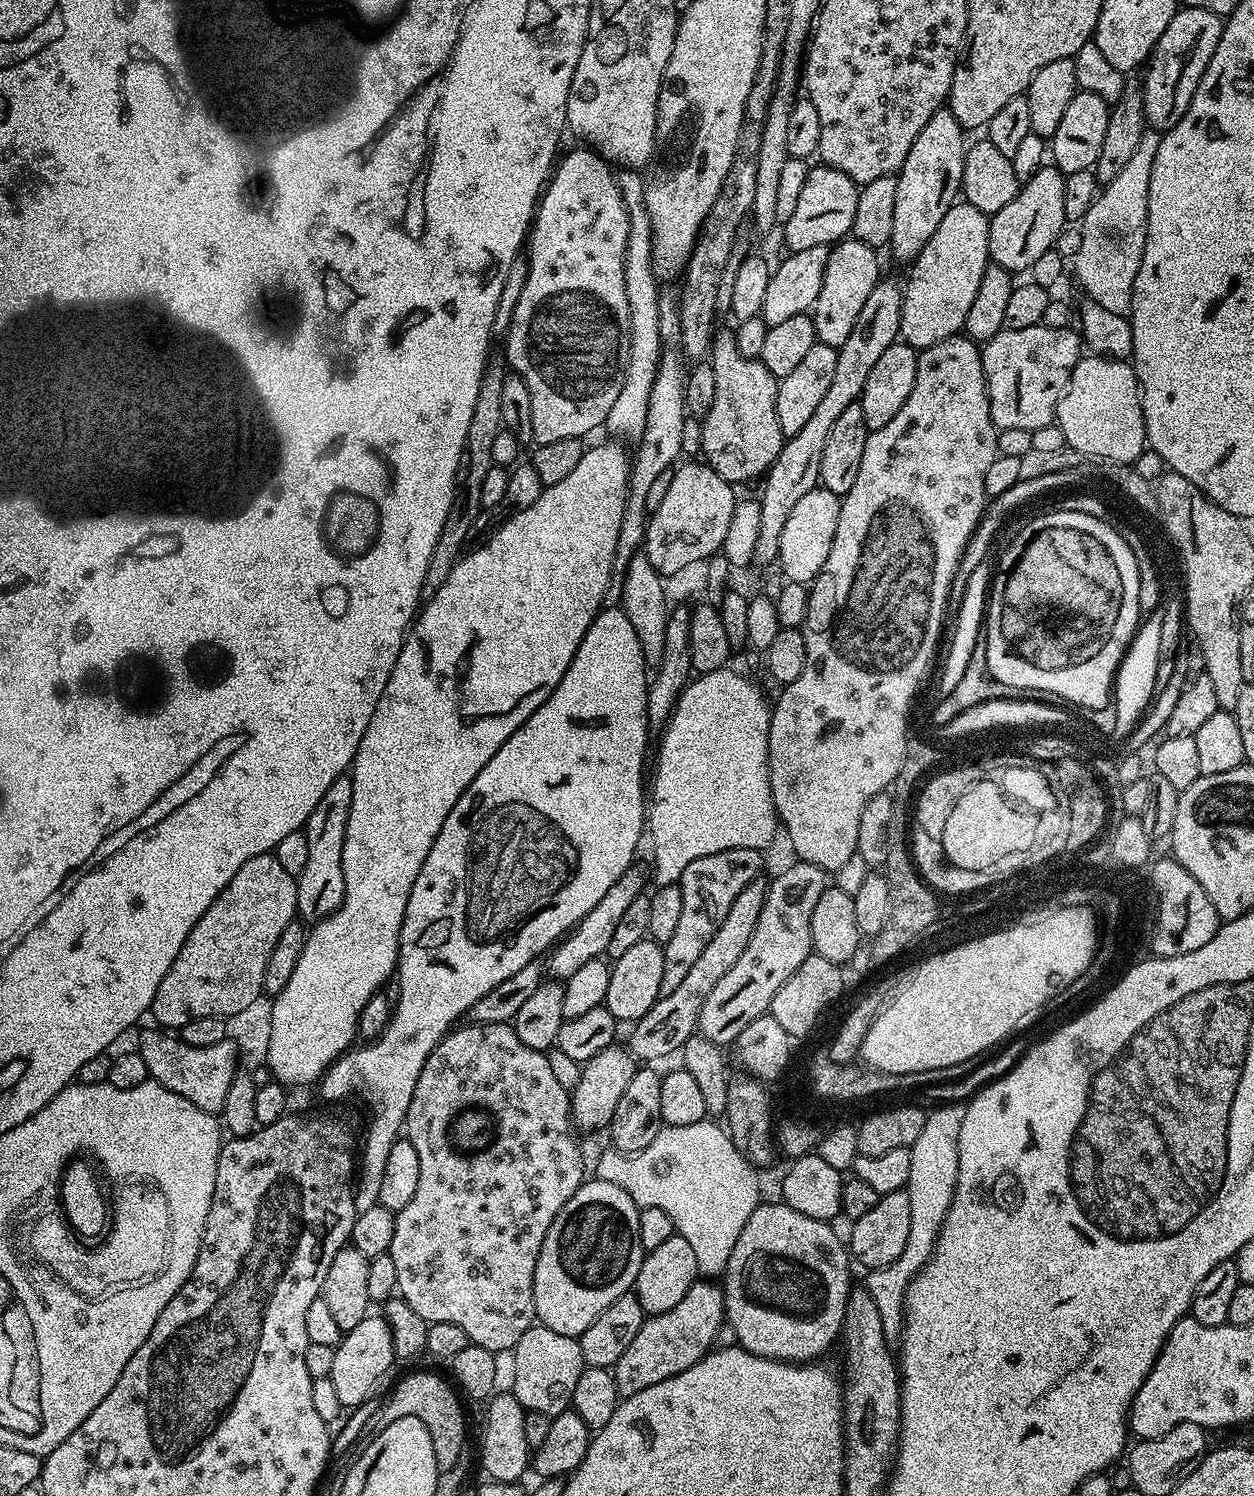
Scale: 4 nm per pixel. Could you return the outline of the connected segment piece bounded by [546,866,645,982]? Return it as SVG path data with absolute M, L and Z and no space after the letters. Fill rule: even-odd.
M633 866L624 871L622 878L618 878L618 882L614 882L614 886L606 890L606 898L602 898L602 902L598 902L598 906L594 906L594 910L590 910L590 914L586 914L586 918L582 918L582 922L576 925L569 935L563 937L547 955L547 975L553 981L563 982L570 978L570 974L575 974L584 963L601 959L607 953L610 938L622 919L622 913L634 903L634 898L641 896L644 891L643 870L639 866Z

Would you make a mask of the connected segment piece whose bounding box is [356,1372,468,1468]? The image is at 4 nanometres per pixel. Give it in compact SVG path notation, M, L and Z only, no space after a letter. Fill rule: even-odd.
M412 1372L409 1376L402 1377L393 1386L392 1393L365 1418L364 1425L356 1436L357 1445L374 1442L374 1438L378 1438L378 1434L382 1434L390 1422L398 1422L398 1418L418 1418L418 1422L422 1422L430 1434L437 1465L453 1468L465 1455L464 1439L468 1436L468 1424L464 1421L464 1408L460 1405L461 1397L457 1389L445 1380L432 1372Z

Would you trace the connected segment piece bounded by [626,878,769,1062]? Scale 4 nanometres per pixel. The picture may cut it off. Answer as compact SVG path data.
M764 878L752 880L734 898L726 919L710 942L706 942L706 950L698 954L698 962L690 966L686 978L682 978L680 985L674 990L674 994L666 994L657 1000L650 1011L641 1020L631 1025L632 1033L628 1036L626 1047L633 1057L640 1062L656 1062L652 1060L664 1060L683 1049L684 1043L697 1031L702 1006L706 998L710 998L710 990L718 986L718 981L730 971L730 966L742 958L742 950L746 950L750 942L750 934L754 934L754 926L758 926L758 914L762 914L762 906L766 902L769 881Z

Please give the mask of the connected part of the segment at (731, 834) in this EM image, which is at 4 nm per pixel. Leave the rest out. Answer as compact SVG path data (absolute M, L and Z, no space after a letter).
M732 666L719 668L717 672L705 672L685 684L682 694L678 698L676 708L668 718L668 723L662 729L664 737L660 740L660 753L656 756L656 777L650 780L650 803L646 808L646 832L652 835L652 864L656 867L656 884L674 884L680 876L694 862L694 858L706 858L706 854L718 854L722 850L735 848L767 849L766 846L778 836L778 817L776 807L772 801L770 778L768 777L768 731L772 725L770 700L764 697L764 692L752 680L747 680L740 672L735 672Z

